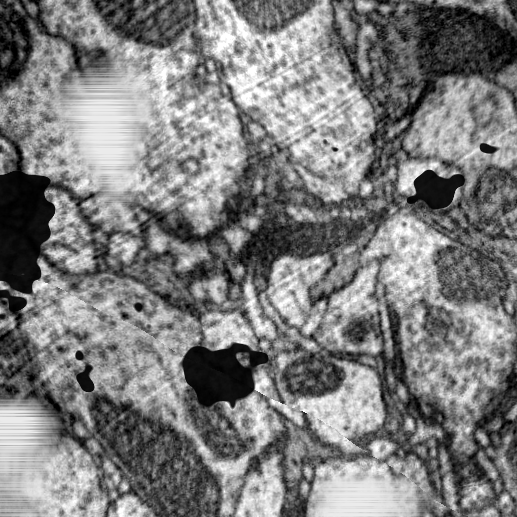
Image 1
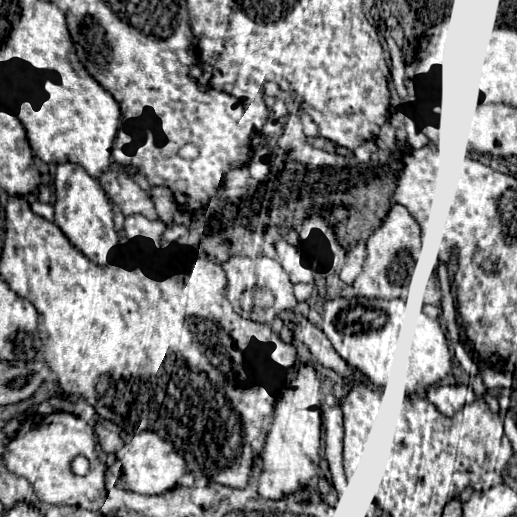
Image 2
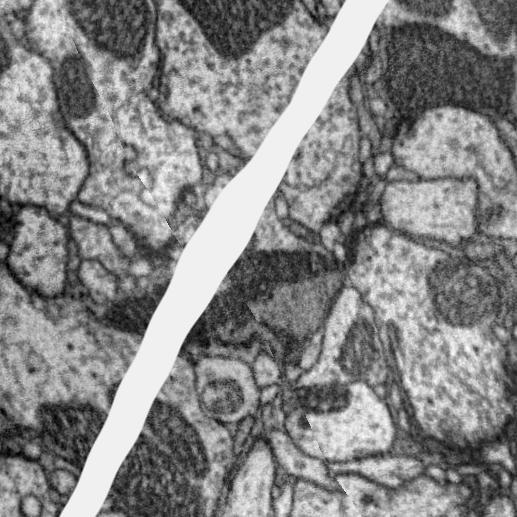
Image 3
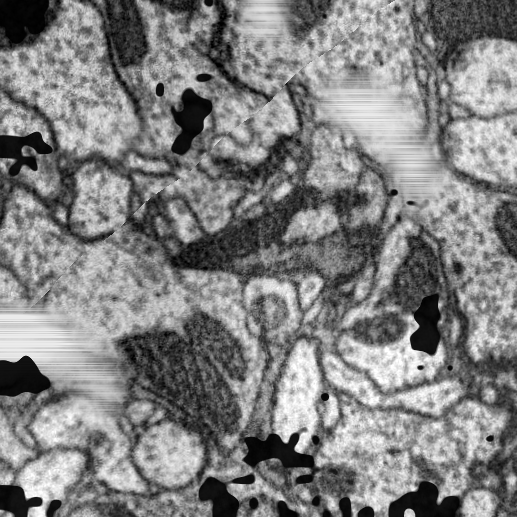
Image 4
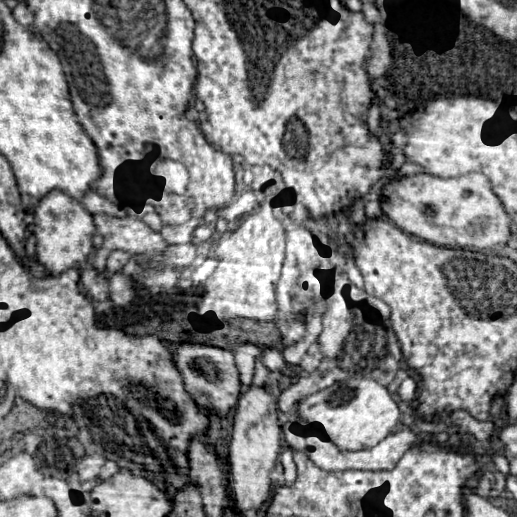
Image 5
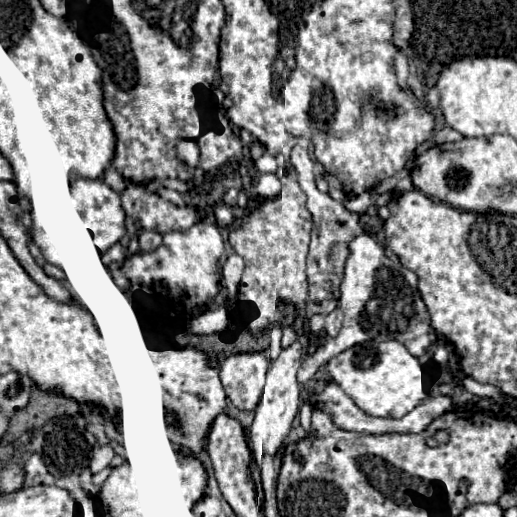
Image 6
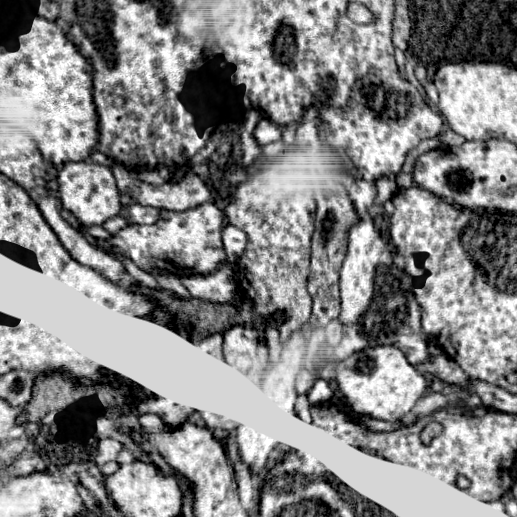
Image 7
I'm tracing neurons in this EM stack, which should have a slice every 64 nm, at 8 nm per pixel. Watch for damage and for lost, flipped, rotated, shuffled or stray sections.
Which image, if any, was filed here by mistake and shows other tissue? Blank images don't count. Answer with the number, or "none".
none

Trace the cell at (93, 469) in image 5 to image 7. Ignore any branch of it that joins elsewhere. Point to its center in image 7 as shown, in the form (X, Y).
(108, 450)

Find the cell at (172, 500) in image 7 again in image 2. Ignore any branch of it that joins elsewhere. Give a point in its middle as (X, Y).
(151, 466)

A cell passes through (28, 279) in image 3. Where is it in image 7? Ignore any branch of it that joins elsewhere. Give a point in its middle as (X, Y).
(89, 192)

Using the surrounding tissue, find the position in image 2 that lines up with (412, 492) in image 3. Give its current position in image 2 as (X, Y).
(470, 417)

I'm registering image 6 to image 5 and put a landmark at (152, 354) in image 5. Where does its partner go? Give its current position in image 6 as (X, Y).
(201, 356)

